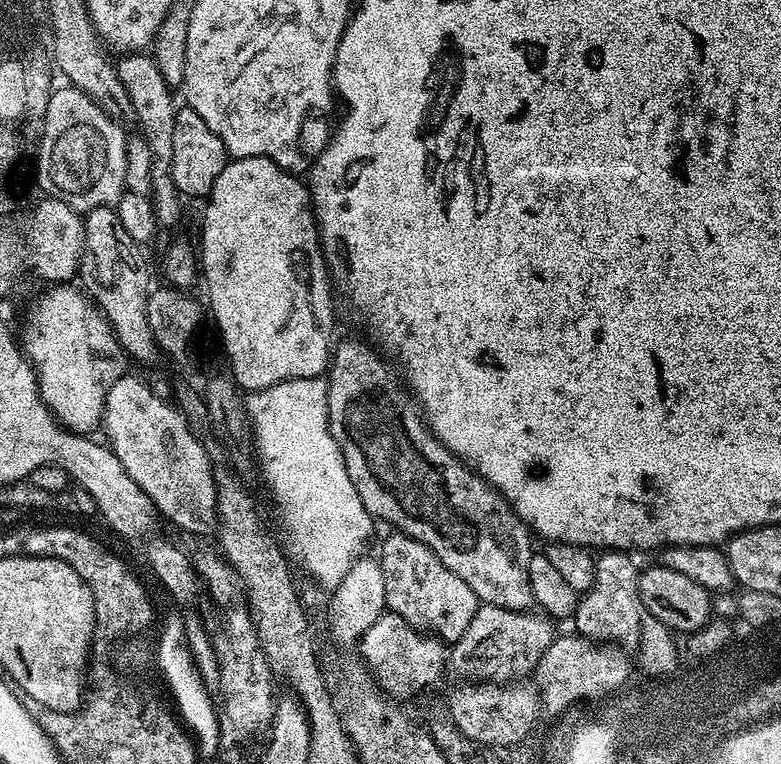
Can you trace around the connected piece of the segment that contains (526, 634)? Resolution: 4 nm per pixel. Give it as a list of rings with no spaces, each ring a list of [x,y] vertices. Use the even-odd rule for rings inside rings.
[[[480,604],[470,626],[451,645],[450,652],[456,656],[476,656],[472,668],[476,672],[493,672],[500,682],[511,681],[515,672],[535,669],[536,663],[546,654],[554,639],[553,621],[536,610],[515,612],[493,604]]]

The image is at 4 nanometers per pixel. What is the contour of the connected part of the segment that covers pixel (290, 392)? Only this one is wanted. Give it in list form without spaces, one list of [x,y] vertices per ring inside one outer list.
[[[315,376],[305,380],[283,380],[281,384],[270,386],[261,392],[251,393],[247,397],[246,407],[248,419],[252,422],[252,438],[254,441],[254,452],[258,457],[258,472],[264,475],[264,484],[272,491],[272,496],[276,499],[276,508],[280,511],[280,520],[284,523],[284,528],[288,531],[288,540],[292,543],[292,552],[300,559],[300,564],[317,580],[320,584],[325,584],[328,590],[334,589],[340,584],[342,578],[346,576],[348,570],[356,560],[365,553],[368,540],[373,537],[372,523],[373,517],[365,508],[354,484],[350,481],[349,472],[346,470],[345,456],[337,444],[337,440],[332,437],[328,429],[328,382],[327,379]]]

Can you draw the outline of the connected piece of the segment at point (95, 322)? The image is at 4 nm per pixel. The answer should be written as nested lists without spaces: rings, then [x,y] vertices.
[[[60,282],[55,286],[45,287],[48,289],[33,302],[28,318],[24,322],[22,351],[36,369],[36,381],[40,384],[40,393],[52,415],[71,432],[92,434],[95,433],[95,428],[97,431],[101,427],[106,394],[110,394],[110,386],[114,386],[118,378],[126,375],[120,357],[124,350],[104,313],[79,287],[71,288],[72,286],[71,283]]]

